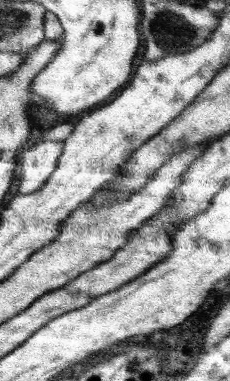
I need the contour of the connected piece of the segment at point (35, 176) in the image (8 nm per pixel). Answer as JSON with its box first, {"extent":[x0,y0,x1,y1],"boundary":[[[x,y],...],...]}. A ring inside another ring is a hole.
{"extent":[18,141,64,195],"boundary":[[[41,141],[32,147],[20,151],[18,169],[20,169],[20,185],[18,194],[26,195],[38,191],[56,169],[58,158],[62,155],[64,141]]]}

